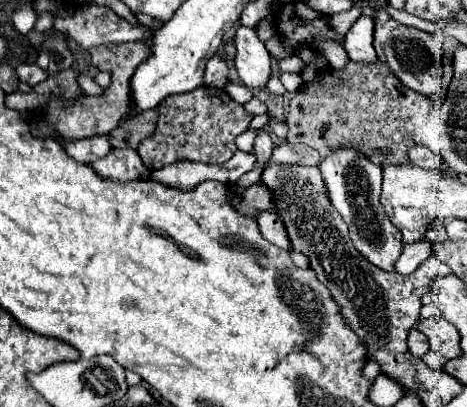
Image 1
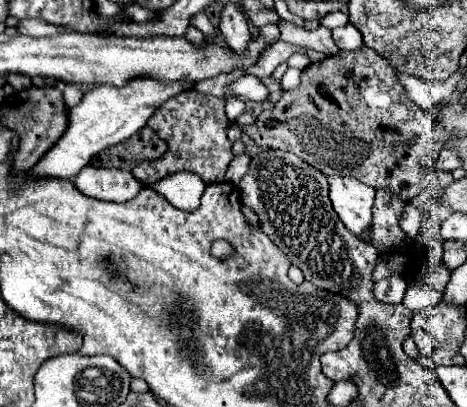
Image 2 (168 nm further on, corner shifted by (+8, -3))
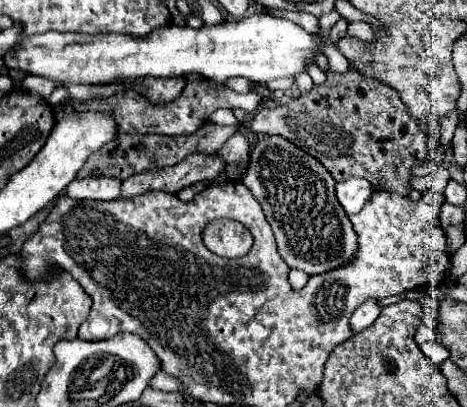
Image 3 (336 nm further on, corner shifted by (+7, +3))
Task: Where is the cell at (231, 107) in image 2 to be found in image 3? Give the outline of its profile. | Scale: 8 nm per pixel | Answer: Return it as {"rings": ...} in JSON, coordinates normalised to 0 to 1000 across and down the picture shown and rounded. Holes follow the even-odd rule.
{"rings":[[[469,265],[469,270],[460,270],[460,275],[452,280],[448,295],[460,300],[460,305],[482,305],[482,310],[507,305],[507,295],[503,295],[503,285],[499,285],[499,270],[486,270],[486,265]]]}

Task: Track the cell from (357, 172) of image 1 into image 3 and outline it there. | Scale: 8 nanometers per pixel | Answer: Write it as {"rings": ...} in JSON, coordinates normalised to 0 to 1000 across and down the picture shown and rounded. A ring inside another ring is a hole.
{"rings":[[[747,437],[730,452],[722,452],[717,467],[722,467],[722,486],[726,486],[730,506],[739,511],[739,521],[747,531],[764,526],[764,516],[773,516],[803,477],[799,457],[790,457],[790,447],[782,437]]]}

